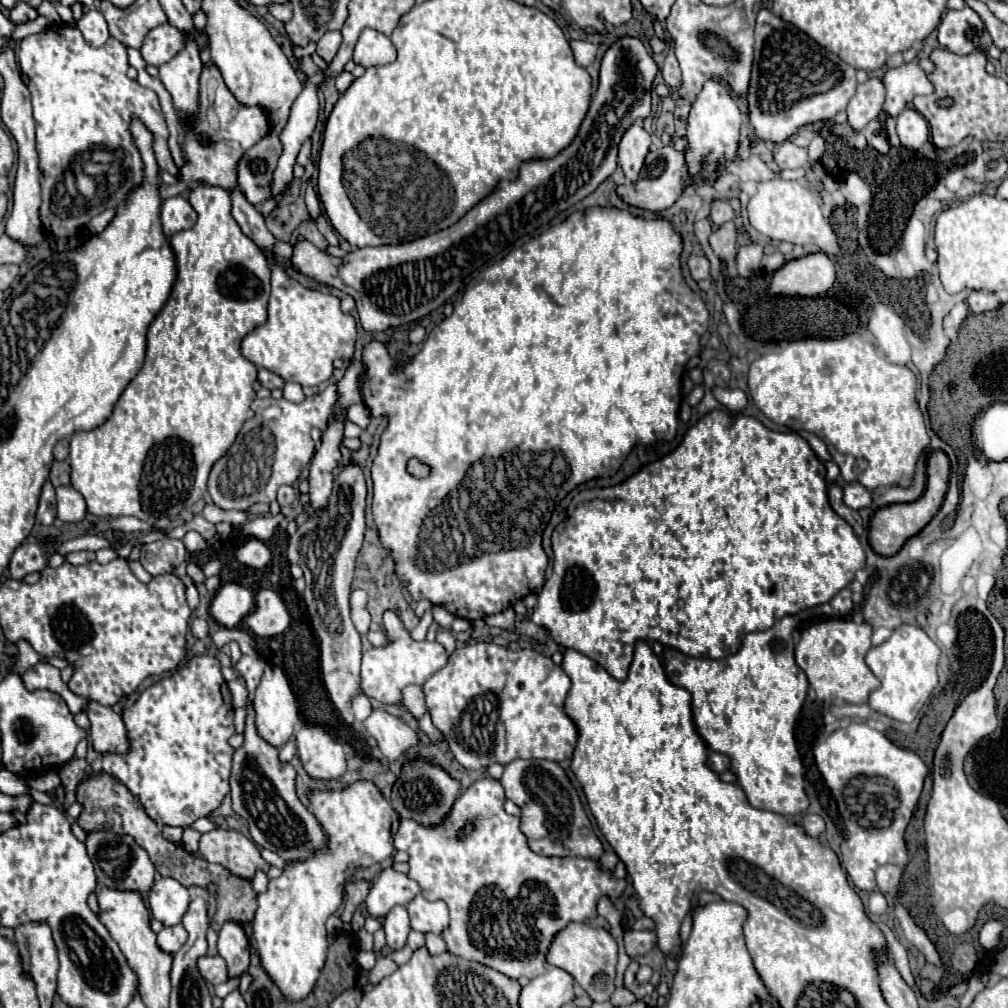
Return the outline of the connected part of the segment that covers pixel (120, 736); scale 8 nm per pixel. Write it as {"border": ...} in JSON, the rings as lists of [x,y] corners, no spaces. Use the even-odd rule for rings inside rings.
{"border":[[[87,700],[87,716],[91,722],[93,748],[97,752],[127,752],[129,740],[119,714],[111,706],[103,706],[97,700]]]}

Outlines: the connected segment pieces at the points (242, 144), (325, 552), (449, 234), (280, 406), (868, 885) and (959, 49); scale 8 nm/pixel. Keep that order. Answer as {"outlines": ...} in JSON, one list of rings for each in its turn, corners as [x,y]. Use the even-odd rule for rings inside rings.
{"outlines":[[[[211,60],[207,64],[203,64],[203,72],[199,78],[199,110],[197,114],[183,124],[183,132],[181,132],[181,150],[183,150],[183,158],[185,164],[181,166],[181,180],[173,186],[161,186],[161,200],[173,198],[173,196],[181,196],[191,184],[195,182],[207,182],[207,184],[215,184],[225,188],[227,192],[231,192],[233,188],[237,188],[237,162],[241,160],[241,156],[245,154],[245,150],[249,150],[251,146],[255,146],[263,136],[269,134],[269,116],[261,106],[245,106],[241,104],[233,92],[225,86],[223,76],[217,68],[217,64]]],[[[357,466],[357,480],[351,474],[339,474],[335,478],[333,494],[321,510],[311,510],[307,522],[303,522],[297,532],[289,538],[287,558],[299,564],[307,588],[303,592],[303,604],[311,616],[313,630],[321,642],[321,672],[325,688],[341,712],[341,716],[353,724],[349,700],[361,694],[359,688],[359,662],[361,662],[361,634],[355,630],[349,616],[349,592],[355,570],[355,560],[363,546],[365,534],[365,478],[363,470]]],[[[619,36],[603,54],[599,86],[591,96],[589,112],[575,140],[555,158],[525,160],[519,166],[517,180],[499,180],[495,190],[475,204],[457,224],[407,244],[359,248],[345,258],[335,258],[319,252],[305,238],[299,238],[293,248],[295,268],[303,276],[353,296],[359,322],[369,334],[385,332],[387,328],[427,316],[461,288],[465,276],[487,266],[487,262],[511,248],[517,240],[531,234],[541,224],[547,224],[555,214],[577,204],[615,172],[623,134],[637,118],[645,120],[651,114],[651,90],[657,74],[659,68],[647,46],[637,36]]],[[[329,384],[323,392],[305,398],[301,404],[291,404],[289,400],[273,398],[255,398],[251,408],[255,416],[247,420],[237,434],[233,446],[213,464],[209,474],[209,494],[211,500],[221,510],[247,510],[255,502],[273,502],[277,488],[283,484],[293,484],[301,470],[311,462],[315,444],[309,436],[311,428],[325,428],[337,400],[335,384]],[[277,408],[275,418],[265,418],[263,410]],[[275,434],[277,434],[277,456],[275,456]]],[[[851,722],[847,728],[831,732],[815,746],[813,756],[825,784],[837,800],[839,814],[847,828],[847,840],[841,844],[847,876],[859,890],[873,892],[877,888],[879,866],[897,864],[902,868],[900,866],[909,860],[905,828],[913,816],[929,770],[915,752],[895,746],[883,732],[865,722]]],[[[965,6],[961,10],[949,10],[937,28],[939,44],[953,54],[971,54],[979,48],[985,24],[979,14]]]]}

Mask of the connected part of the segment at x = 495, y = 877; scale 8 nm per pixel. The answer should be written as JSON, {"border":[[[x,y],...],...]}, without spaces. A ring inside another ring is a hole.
{"border":[[[481,778],[465,792],[461,792],[457,804],[453,806],[453,812],[449,814],[449,820],[445,820],[441,828],[421,828],[421,824],[413,820],[401,820],[399,832],[395,836],[395,848],[409,854],[407,876],[421,886],[421,894],[431,902],[443,900],[449,906],[451,922],[443,930],[441,938],[445,940],[451,954],[481,962],[509,978],[537,978],[547,968],[545,952],[555,932],[565,928],[565,924],[569,924],[571,920],[587,922],[589,918],[593,918],[597,914],[597,898],[603,894],[611,900],[619,898],[625,888],[625,880],[615,880],[609,872],[601,872],[595,860],[553,860],[533,854],[519,830],[519,818],[509,816],[503,810],[503,800],[505,792],[501,788],[501,782],[495,778]],[[465,824],[473,824],[475,828],[469,834],[461,836]]]}

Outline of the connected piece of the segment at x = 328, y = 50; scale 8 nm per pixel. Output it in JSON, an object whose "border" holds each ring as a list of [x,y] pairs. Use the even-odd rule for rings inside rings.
{"border":[[[327,32],[319,42],[317,42],[317,54],[329,64],[337,50],[339,50],[339,44],[341,44],[341,34],[339,32]]]}

